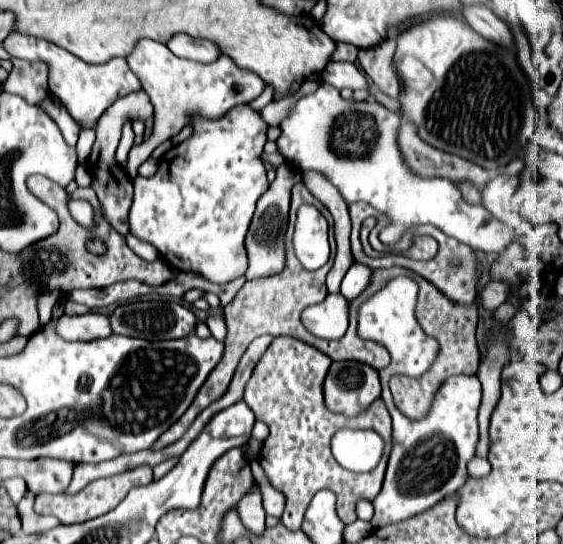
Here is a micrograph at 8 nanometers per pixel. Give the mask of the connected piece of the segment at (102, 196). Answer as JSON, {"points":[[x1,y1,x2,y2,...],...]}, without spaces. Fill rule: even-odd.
{"points":[[142,90,118,98,98,120,96,142,94,142,92,154,88,158,88,168,94,176,94,190,98,194,102,208,104,208,104,216,114,226,114,230,120,232,122,236,126,236,130,232,128,212,130,212,130,206,132,206,132,180,120,166,116,166,114,152,118,148,118,142,120,142,120,136,122,136,122,126,126,124,126,120,148,120,148,118,152,118,152,114,154,114,152,102,150,102,148,94,142,92]]}

